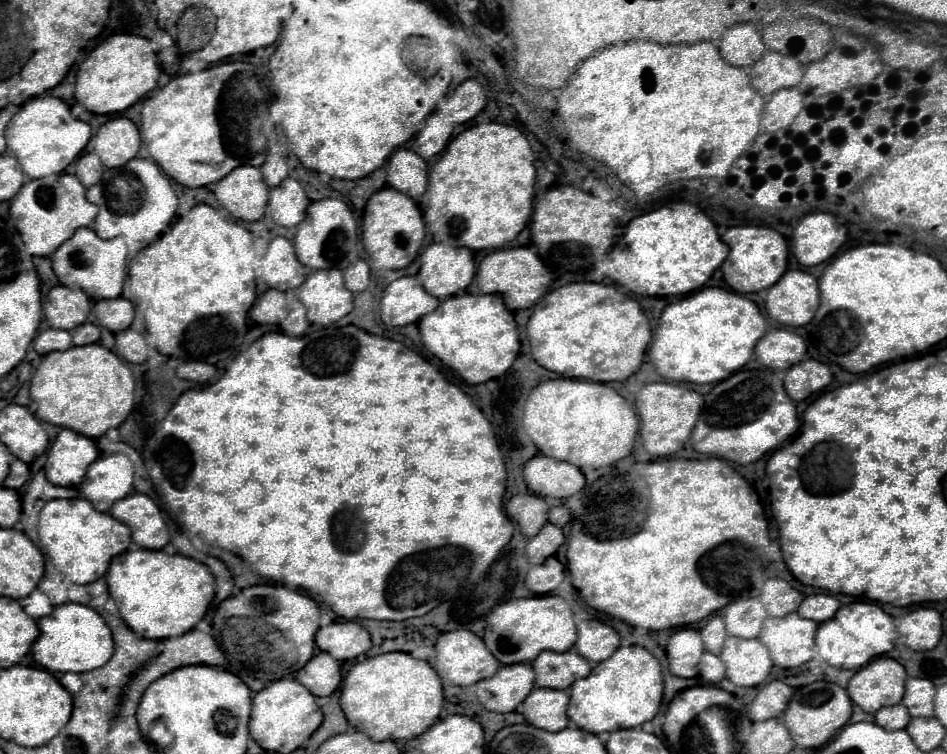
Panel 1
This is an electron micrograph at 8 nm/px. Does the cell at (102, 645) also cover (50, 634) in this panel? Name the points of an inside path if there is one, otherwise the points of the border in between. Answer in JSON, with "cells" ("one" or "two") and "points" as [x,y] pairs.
{"cells":"one","points":[[97,651],[51,633]]}

